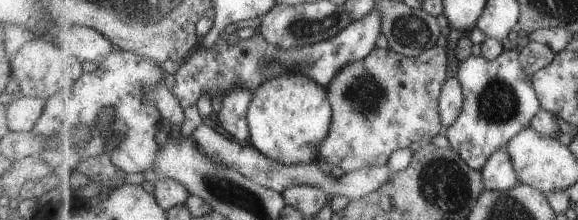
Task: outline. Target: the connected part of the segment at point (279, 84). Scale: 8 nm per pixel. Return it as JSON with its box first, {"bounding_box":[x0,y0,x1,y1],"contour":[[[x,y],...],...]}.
{"bounding_box":[249,74,333,165],"contour":[[[284,74],[269,79],[254,94],[249,123],[250,143],[266,156],[287,165],[318,162],[321,148],[330,136],[333,125],[333,102],[329,88],[301,74]]]}

